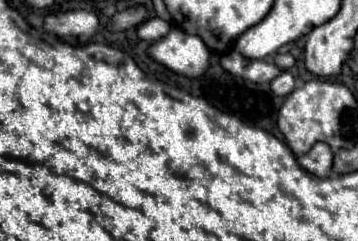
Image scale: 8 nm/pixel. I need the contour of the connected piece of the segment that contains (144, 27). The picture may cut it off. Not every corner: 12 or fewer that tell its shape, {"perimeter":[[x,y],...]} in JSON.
{"perimeter":[[158,18],[138,26],[138,38],[158,40],[170,32],[170,24]]}

